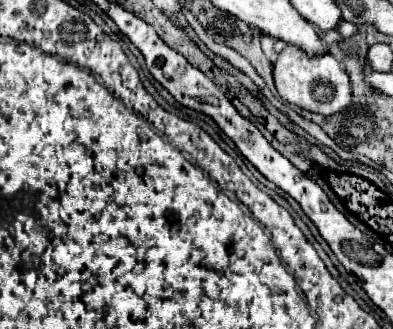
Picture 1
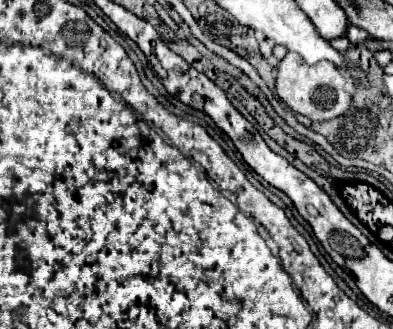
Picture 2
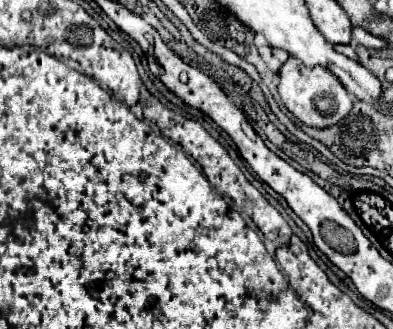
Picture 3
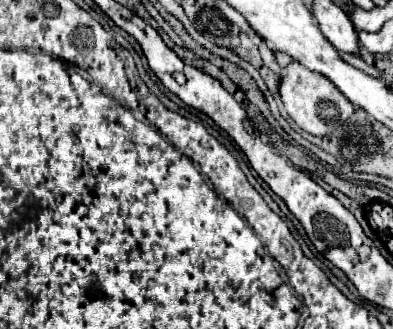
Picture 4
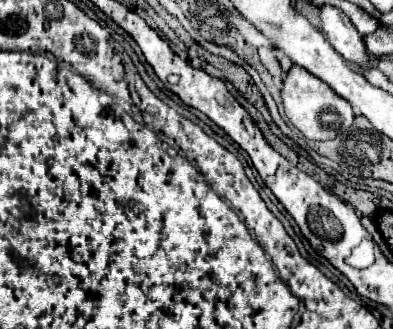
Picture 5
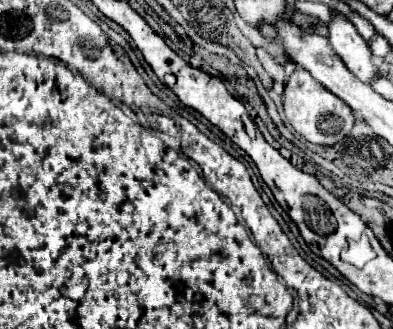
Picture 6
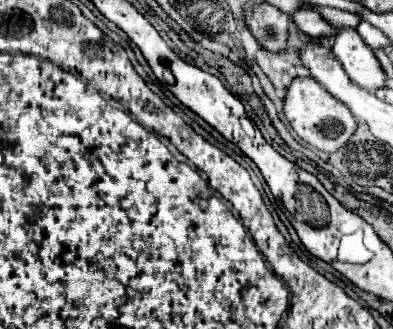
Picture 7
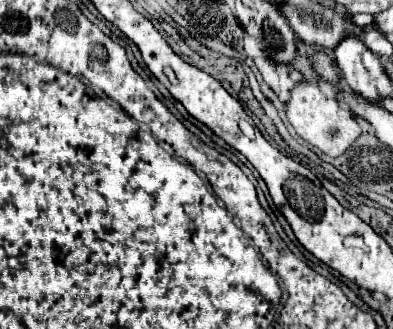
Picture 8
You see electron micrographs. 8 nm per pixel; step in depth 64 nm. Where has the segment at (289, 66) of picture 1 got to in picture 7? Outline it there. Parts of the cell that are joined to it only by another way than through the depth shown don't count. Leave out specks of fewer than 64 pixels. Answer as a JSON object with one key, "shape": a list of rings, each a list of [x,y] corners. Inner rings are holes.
{"shape":[[[294,78],[288,86],[286,98],[284,98],[284,114],[294,128],[294,132],[308,142],[314,148],[320,148],[324,152],[336,152],[340,146],[348,142],[348,138],[356,130],[356,120],[346,104],[336,100],[326,88],[322,88],[314,78]]]}

